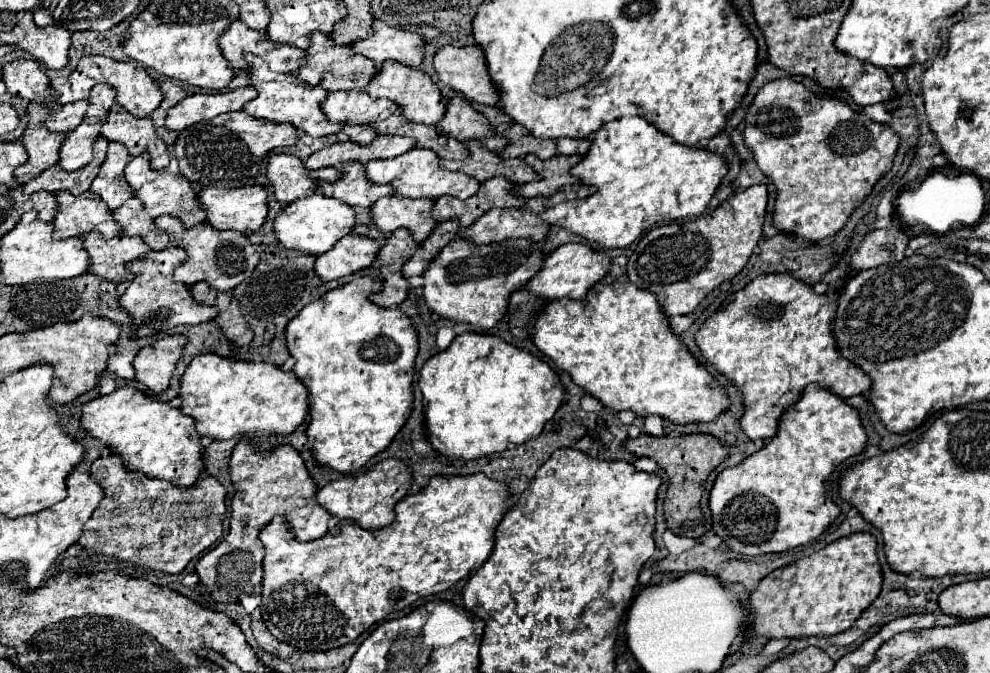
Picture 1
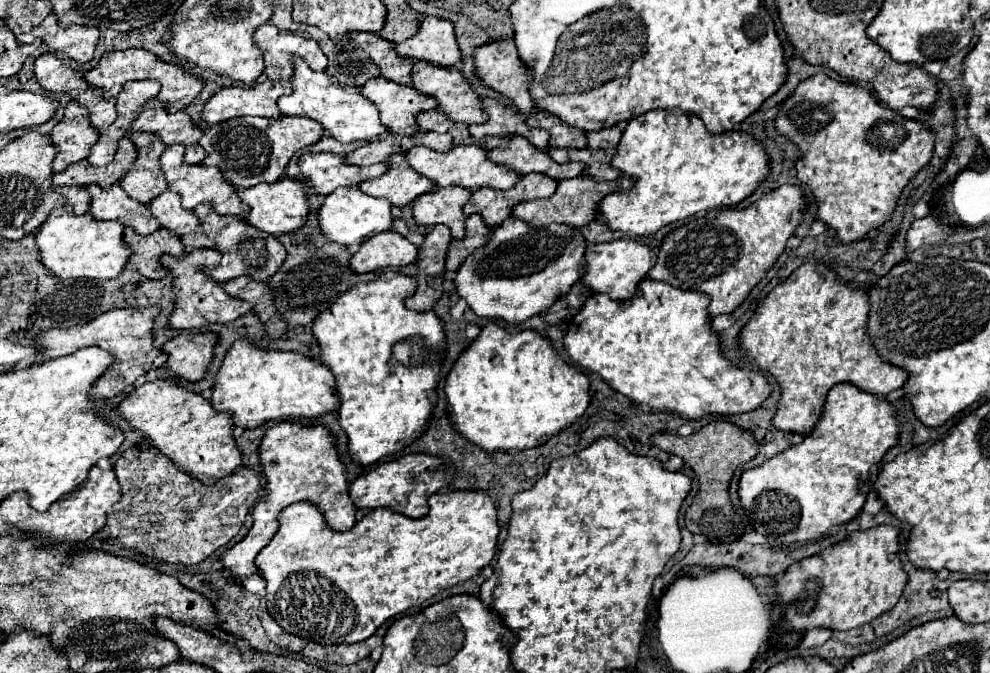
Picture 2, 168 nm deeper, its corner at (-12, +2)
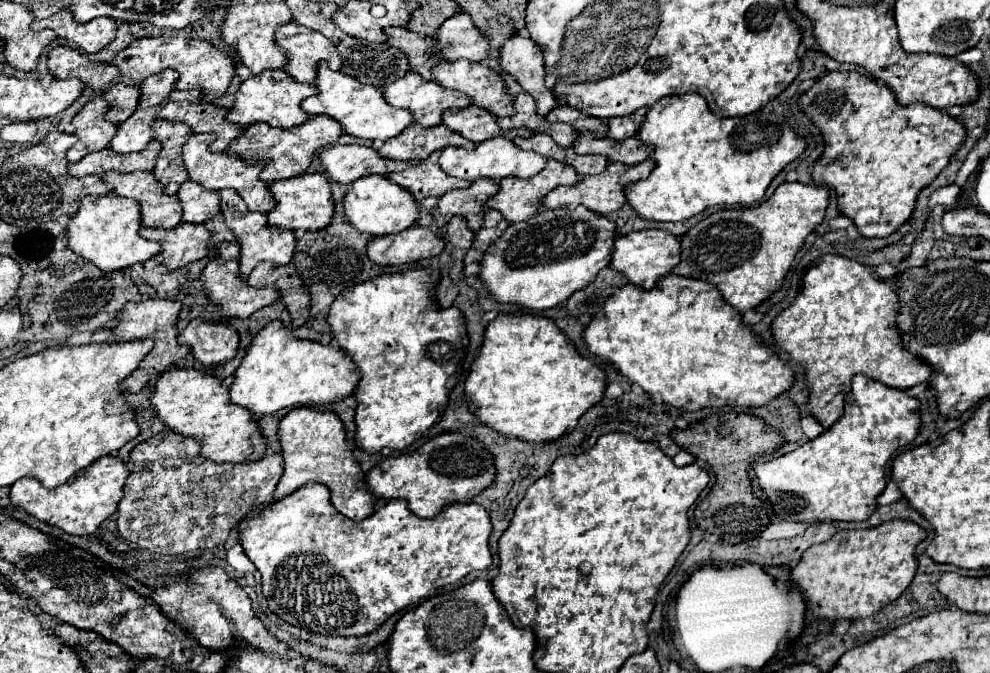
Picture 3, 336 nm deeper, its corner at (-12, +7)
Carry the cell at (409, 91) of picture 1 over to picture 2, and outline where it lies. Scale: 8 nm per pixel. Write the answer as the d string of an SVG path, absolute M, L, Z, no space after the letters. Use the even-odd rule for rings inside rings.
M414 61L412 65L412 87L424 95L430 95L438 101L438 109L452 121L456 123L484 123L484 111L480 109L480 97L476 95L476 91L470 87L470 83L466 83L466 79L462 77L462 73L458 69L450 69L450 67L436 67L432 63L426 61Z

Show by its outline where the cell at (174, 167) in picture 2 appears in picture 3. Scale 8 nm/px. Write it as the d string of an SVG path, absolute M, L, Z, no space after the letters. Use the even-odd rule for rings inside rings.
M192 134L184 146L182 158L188 170L190 180L202 184L206 190L222 190L222 188L234 188L246 202L248 210L256 212L270 212L276 206L276 200L272 198L272 192L268 190L270 184L260 178L260 172L264 168L264 162L258 160L254 164L248 164L246 160L226 154L226 152L212 152L210 142L214 140L214 134Z

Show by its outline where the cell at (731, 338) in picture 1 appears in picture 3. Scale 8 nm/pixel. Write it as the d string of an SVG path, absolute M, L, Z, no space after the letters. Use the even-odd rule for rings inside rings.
M826 254L818 266L812 266L806 272L806 284L802 284L800 294L796 296L794 304L786 308L776 320L772 322L772 332L776 342L790 354L792 360L800 362L808 372L810 382L810 404L808 410L812 416L818 418L818 422L828 428L832 426L844 412L844 402L830 402L834 396L848 394L850 382L854 374L866 374L886 386L894 386L900 390L908 390L916 384L928 382L932 376L932 366L928 366L924 360L910 356L910 352L902 346L900 330L898 330L898 288L880 276L870 266L864 266L856 260Z

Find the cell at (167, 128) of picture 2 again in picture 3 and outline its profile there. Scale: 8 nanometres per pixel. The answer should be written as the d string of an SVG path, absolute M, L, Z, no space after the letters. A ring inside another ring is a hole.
M194 88L188 92L174 90L164 108L160 108L158 118L186 122L192 128L192 132L214 132L218 138L212 142L210 148L214 152L220 152L226 150L230 142L244 132L242 126L228 122L226 116L226 108L204 102L200 88Z

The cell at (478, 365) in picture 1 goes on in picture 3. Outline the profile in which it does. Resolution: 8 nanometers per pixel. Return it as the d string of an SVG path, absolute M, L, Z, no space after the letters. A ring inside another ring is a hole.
M498 314L486 328L486 338L478 358L466 380L466 396L474 414L482 424L494 428L506 436L520 436L520 440L548 442L566 432L572 432L580 416L594 404L598 404L606 390L606 372L578 354L572 340L568 340L554 320L544 316L512 316Z

